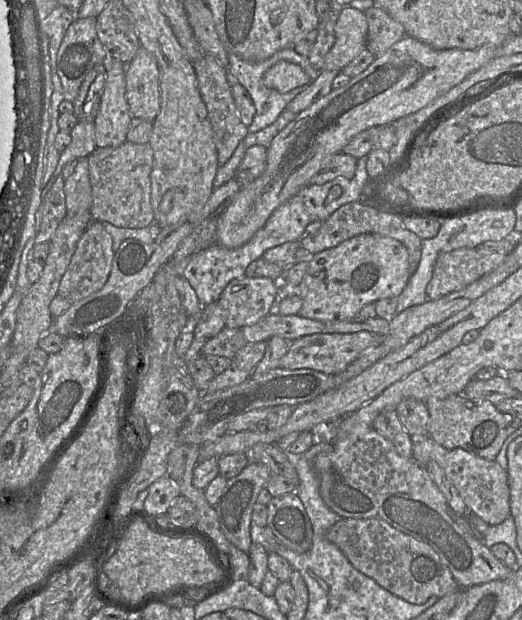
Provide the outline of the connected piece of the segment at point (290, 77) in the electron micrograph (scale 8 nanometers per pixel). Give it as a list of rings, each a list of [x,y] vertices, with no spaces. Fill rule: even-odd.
[[[284,60],[270,67],[263,76],[265,87],[283,94],[300,86],[308,86],[310,83],[310,77],[299,65]]]

